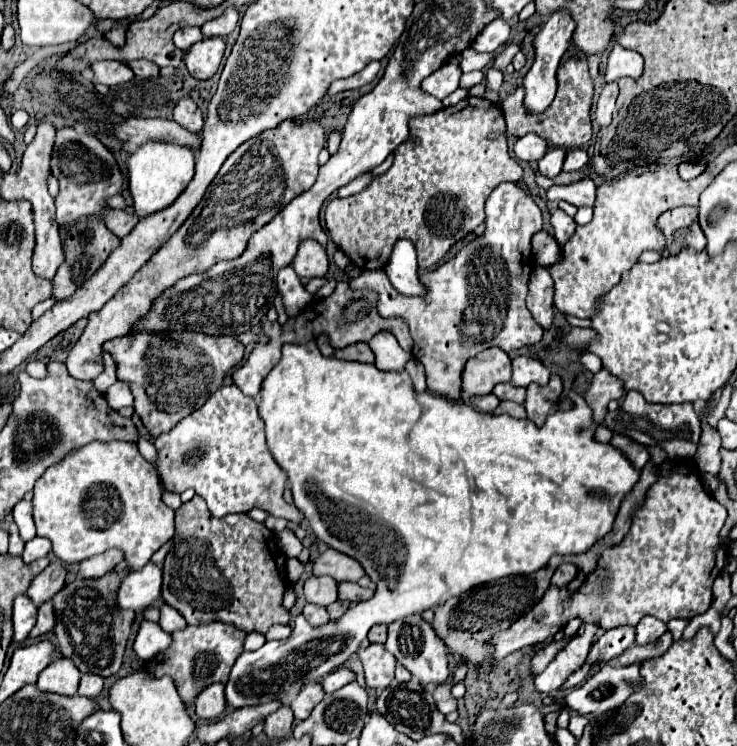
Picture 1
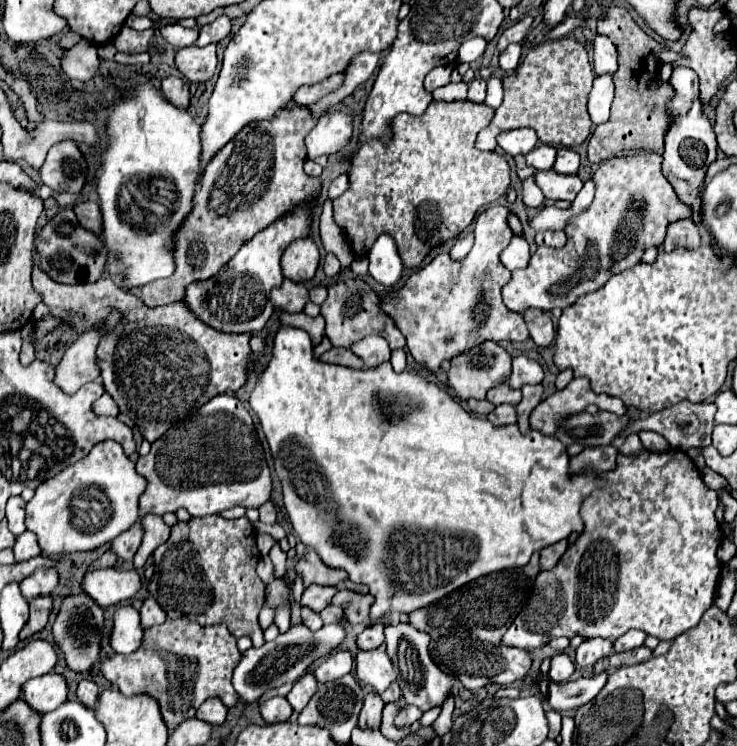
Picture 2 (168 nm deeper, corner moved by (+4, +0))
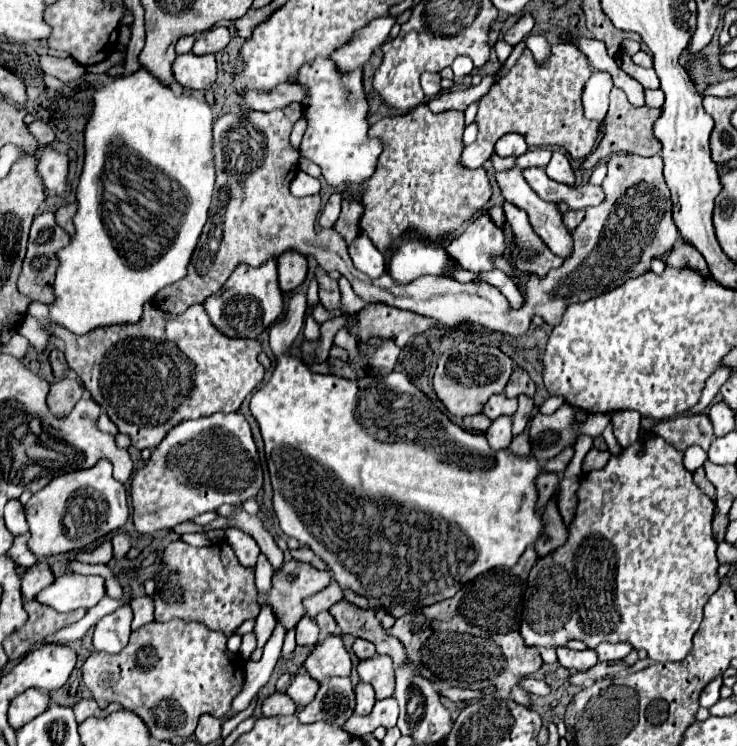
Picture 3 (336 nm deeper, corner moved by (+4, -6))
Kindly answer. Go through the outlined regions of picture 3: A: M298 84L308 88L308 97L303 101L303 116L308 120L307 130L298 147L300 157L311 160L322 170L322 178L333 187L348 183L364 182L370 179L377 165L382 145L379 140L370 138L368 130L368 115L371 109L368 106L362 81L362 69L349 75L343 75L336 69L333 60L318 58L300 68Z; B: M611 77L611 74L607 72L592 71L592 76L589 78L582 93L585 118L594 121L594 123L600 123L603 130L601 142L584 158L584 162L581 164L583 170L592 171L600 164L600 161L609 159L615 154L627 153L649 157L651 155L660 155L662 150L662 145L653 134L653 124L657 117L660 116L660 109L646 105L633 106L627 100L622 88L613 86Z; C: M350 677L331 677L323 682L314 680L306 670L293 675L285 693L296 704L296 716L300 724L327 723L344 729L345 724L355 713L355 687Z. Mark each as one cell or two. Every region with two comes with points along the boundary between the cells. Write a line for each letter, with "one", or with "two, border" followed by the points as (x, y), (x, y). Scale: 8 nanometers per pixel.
A: one
B: two, border (614, 87), (610, 90), (609, 104), (601, 123)
C: two, border (320, 682), (312, 700), (298, 709)

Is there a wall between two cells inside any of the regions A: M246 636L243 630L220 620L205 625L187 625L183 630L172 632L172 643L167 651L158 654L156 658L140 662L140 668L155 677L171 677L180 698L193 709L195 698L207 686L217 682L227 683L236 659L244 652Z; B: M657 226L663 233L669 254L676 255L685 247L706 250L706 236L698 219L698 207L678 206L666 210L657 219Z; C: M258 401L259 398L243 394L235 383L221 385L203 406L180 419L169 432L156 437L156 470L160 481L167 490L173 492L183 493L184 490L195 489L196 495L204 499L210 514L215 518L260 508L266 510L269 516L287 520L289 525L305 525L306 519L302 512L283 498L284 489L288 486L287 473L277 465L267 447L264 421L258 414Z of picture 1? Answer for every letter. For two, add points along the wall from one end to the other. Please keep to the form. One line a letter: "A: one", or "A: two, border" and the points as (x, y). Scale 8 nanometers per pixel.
A: one
B: one
C: one

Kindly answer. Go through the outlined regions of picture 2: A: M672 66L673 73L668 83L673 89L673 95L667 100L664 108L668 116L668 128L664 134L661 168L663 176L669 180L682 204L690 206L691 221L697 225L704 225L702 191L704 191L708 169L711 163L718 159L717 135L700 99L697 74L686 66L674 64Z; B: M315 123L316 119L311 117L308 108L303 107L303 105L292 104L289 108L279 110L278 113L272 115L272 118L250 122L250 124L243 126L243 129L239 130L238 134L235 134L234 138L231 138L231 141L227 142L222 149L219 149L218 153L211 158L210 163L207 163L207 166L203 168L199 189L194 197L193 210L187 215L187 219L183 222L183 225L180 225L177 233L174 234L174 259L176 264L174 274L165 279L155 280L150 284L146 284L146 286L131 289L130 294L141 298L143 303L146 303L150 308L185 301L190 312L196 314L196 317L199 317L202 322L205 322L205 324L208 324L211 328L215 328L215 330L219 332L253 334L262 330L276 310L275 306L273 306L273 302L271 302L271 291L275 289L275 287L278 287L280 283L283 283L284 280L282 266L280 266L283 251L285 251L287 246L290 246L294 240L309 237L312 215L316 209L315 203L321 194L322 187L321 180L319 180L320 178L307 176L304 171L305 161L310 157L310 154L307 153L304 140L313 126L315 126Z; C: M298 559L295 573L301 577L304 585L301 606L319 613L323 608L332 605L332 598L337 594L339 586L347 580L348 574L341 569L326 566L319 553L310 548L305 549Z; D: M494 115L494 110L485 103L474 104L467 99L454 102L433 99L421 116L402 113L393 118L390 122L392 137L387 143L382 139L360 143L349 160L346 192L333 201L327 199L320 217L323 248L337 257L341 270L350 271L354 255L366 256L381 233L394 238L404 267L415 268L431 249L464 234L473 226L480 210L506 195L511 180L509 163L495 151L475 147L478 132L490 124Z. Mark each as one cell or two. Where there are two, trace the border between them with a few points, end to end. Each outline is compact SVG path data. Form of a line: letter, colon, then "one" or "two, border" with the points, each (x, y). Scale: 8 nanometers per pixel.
A: one
B: two, border (314, 204), (298, 206), (256, 232), (217, 273), (194, 281), (184, 291), (183, 300)
C: two, border (304, 587), (311, 584), (334, 585), (338, 587)
D: two, border (332, 201), (333, 220), (343, 230), (353, 255)

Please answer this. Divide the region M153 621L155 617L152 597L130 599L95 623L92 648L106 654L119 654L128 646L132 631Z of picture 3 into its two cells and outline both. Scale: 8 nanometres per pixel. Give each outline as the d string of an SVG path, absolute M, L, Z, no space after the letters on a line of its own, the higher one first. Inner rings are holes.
M139 597L130 599L127 605L131 607L134 614L132 620L132 631L139 630L139 628L155 621L154 617L154 603L152 597Z
M127 603L106 614L92 630L92 648L106 654L119 654L128 646L134 614Z

